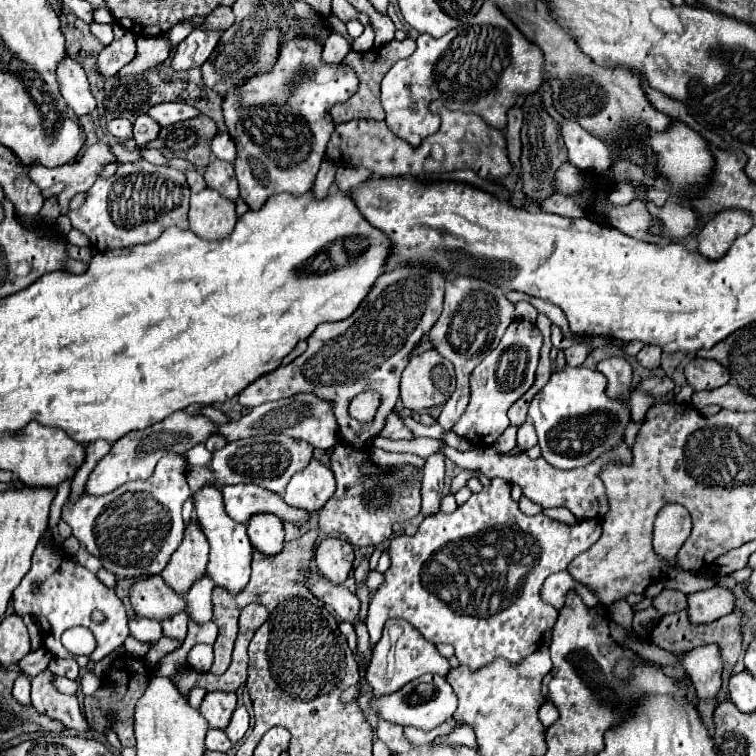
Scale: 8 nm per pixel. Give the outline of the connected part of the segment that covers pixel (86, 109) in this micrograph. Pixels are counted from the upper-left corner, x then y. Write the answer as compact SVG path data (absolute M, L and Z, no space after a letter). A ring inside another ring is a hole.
M64 57L56 67L60 93L66 101L66 105L80 117L88 115L96 107L96 99L90 93L86 73L80 63L76 63L72 57Z

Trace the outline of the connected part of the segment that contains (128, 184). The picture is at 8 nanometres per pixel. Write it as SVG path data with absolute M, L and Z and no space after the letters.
M148 161L120 165L114 177L96 179L86 195L86 203L76 211L68 211L68 217L72 221L72 227L82 231L96 251L150 243L172 225L178 229L188 229L186 213L190 187L184 173L170 167L152 165Z

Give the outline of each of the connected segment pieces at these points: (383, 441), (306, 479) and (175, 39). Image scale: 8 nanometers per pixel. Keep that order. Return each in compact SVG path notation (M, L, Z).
M376 437L372 439L370 447L392 451L392 453L414 453L426 459L440 449L440 441L430 439L430 437L416 437L416 439L406 439L406 441L390 441L386 437Z
M312 459L304 471L298 471L286 491L284 501L296 509L306 509L310 513L324 507L324 503L334 495L336 479L332 469Z
M178 23L172 31L164 33L164 37L170 41L170 45L178 45L188 33L190 33L190 25L182 25L182 23Z

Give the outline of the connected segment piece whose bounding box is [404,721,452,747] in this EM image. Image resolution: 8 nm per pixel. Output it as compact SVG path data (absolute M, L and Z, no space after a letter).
M452 721L442 723L442 727L436 727L434 731L422 731L422 729L414 729L414 727L406 727L406 729L404 729L404 735L406 735L406 739L408 739L414 747L420 747L420 745L432 743L432 739L436 739L438 735L448 733L448 731L450 731L450 725L452 725Z

